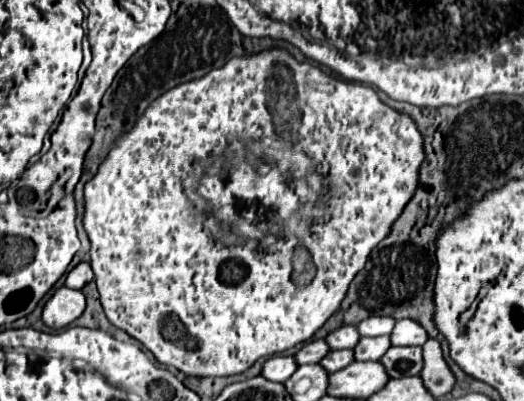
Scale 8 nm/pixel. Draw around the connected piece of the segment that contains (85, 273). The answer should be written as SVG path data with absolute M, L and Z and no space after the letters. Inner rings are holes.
M79 263L79 265L75 265L75 267L69 271L69 275L67 275L67 279L65 279L65 285L71 287L71 289L83 289L91 279L93 279L93 269L91 269L91 265L89 265L89 263Z

